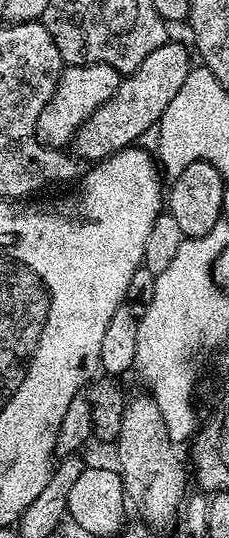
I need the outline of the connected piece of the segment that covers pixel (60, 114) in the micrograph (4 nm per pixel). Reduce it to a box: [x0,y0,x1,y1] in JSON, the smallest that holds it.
[35,64,121,149]

